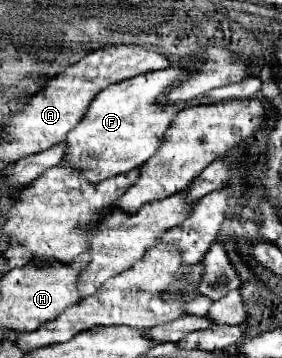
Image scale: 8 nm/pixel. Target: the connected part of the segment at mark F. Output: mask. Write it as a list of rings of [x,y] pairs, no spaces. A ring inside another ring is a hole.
[[[167,67],[161,71],[137,75],[129,81],[121,81],[99,93],[91,101],[81,125],[69,133],[65,141],[67,155],[63,161],[79,167],[93,183],[143,165],[165,143],[165,133],[179,115],[179,107],[165,101],[165,93],[179,81],[187,79],[191,73],[193,69]]]

